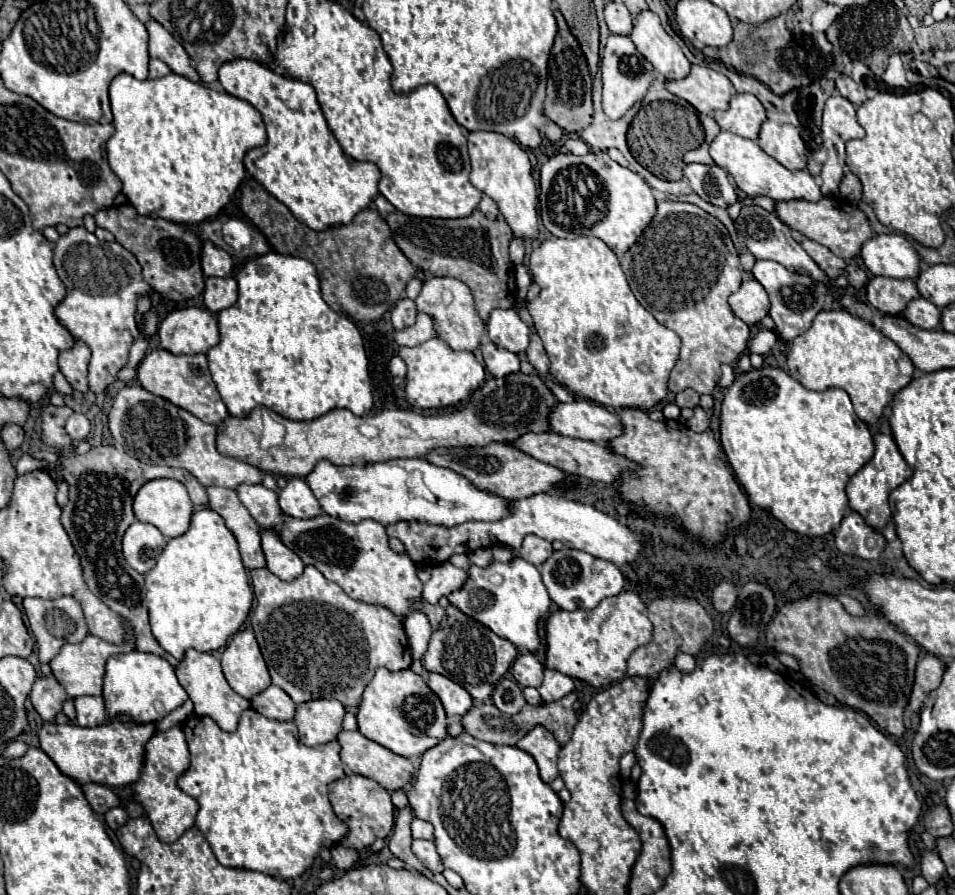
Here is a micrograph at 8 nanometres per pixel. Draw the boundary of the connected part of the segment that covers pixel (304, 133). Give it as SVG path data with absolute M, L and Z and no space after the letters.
M243 57L227 61L219 67L219 83L223 85L223 89L229 95L251 103L261 113L263 123L267 127L267 143L247 151L245 169L271 195L275 195L281 203L285 203L299 221L307 223L315 231L323 231L329 227L351 223L351 219L359 211L363 211L365 207L371 205L373 197L379 193L377 191L377 183L381 177L379 169L375 167L375 163L355 161L341 149L339 141L335 139L335 135L331 133L331 129L323 117L323 111L319 107L319 101L317 101L317 95L315 95L315 89L311 83L279 75L279 73L267 69L265 65L251 61L251 59L243 59Z

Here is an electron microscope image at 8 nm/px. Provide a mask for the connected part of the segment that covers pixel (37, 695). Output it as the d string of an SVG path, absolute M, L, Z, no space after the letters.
M49 675L37 677L29 693L29 699L35 711L43 717L43 721L53 721L53 717L62 711L63 702L68 697L61 683L53 675Z

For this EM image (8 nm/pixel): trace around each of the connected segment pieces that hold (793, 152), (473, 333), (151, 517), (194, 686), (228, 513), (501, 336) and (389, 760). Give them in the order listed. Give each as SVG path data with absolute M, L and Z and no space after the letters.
M767 119L761 125L757 143L767 155L791 171L805 169L807 165L807 147L799 135L799 129L793 125L781 125Z
M431 277L431 279L423 281L423 289L421 289L419 297L415 299L415 303L417 303L419 313L427 313L433 319L437 337L441 341L445 341L453 351L471 351L473 353L481 347L483 335L485 335L485 323L475 309L471 289L463 281L453 279L453 277Z
M151 479L137 491L133 511L141 523L151 523L167 539L173 539L187 531L193 503L179 481Z
M187 649L185 657L179 661L175 673L177 673L179 683L187 691L189 699L193 701L197 715L209 715L223 731L235 731L235 727L239 723L239 715L245 709L249 709L251 703L249 703L249 699L243 699L241 695L235 695L235 691L231 691L229 683L223 679L223 671L221 671L219 659L215 655Z
M207 487L207 497L209 497L209 507L217 511L225 519L227 527L233 531L239 543L239 553L243 557L245 569L247 571L263 569L265 557L259 543L259 527L239 501L237 493L225 487Z
M495 309L487 319L487 335L497 345L511 353L523 353L529 345L529 327L521 321L515 309Z
M341 731L337 735L337 741L341 745L341 759L343 759L343 763L345 763L345 767L349 771L377 781L387 791L405 789L413 781L413 765L411 765L411 761L407 757L395 755L387 747L381 747L379 743L363 737L359 731Z

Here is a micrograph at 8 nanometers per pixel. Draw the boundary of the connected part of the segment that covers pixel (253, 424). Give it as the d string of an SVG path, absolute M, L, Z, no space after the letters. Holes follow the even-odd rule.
M513 373L503 379L489 379L489 391L477 389L473 393L473 403L467 403L463 409L449 413L449 415L421 415L415 411L383 411L373 417L357 417L347 409L333 409L325 413L323 417L317 417L313 421L291 421L291 419L281 419L281 423L287 429L287 435L283 439L281 447L271 447L263 451L259 447L261 439L261 413L259 409L251 411L247 417L233 417L229 415L217 429L217 451L221 455L235 457L239 461L245 461L249 465L255 465L257 469L273 475L293 475L293 477L307 477L315 463L319 459L329 459L335 465L365 465L365 463L375 463L375 461L387 461L387 459L397 459L397 457L423 457L427 451L435 447L469 447L469 445L487 445L491 441L495 443L511 443L519 435L533 431L549 431L547 427L547 415L551 407L557 403L549 387L539 379L539 375L523 375ZM377 427L379 435L377 437L366 437L362 431Z

